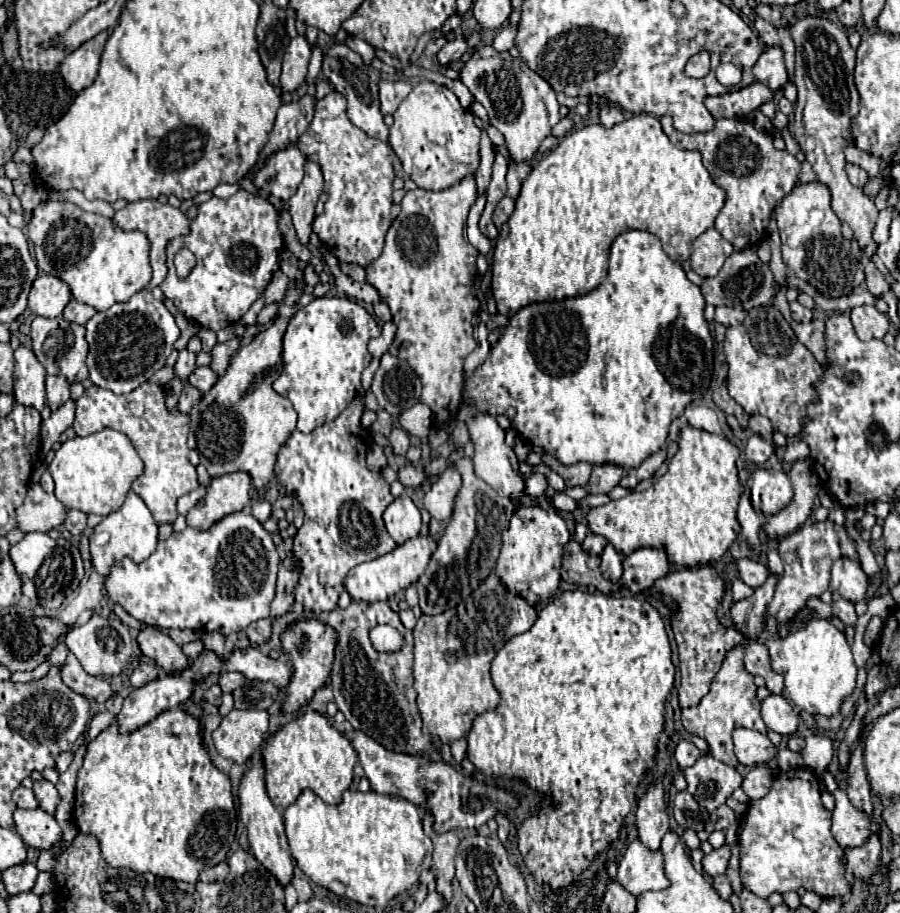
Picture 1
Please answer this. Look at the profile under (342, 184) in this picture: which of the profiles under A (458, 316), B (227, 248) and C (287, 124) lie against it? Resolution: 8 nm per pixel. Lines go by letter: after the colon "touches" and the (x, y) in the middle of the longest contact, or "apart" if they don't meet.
A: touches (383, 245)
B: apart
C: touches (309, 123)

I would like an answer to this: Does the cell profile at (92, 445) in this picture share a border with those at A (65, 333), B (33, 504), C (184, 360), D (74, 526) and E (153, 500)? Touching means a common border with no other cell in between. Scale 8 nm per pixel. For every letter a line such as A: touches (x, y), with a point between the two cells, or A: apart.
A: apart
B: touches (61, 501)
C: apart
D: touches (78, 510)
E: touches (131, 444)

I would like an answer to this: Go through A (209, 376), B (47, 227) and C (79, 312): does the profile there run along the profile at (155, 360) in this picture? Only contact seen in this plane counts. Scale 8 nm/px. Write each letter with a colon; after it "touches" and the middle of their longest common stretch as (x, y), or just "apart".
A: apart
B: touches (123, 301)
C: touches (90, 318)

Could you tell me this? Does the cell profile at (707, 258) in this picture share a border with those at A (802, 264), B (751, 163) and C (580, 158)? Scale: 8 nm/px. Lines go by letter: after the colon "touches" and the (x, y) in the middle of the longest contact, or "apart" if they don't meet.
A: apart
B: touches (724, 238)
C: touches (696, 238)

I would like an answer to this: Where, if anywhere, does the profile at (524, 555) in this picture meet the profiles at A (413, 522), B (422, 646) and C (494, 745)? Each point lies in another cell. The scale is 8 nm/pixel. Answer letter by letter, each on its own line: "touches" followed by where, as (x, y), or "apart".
A: apart
B: touches (511, 591)
C: touches (553, 596)

